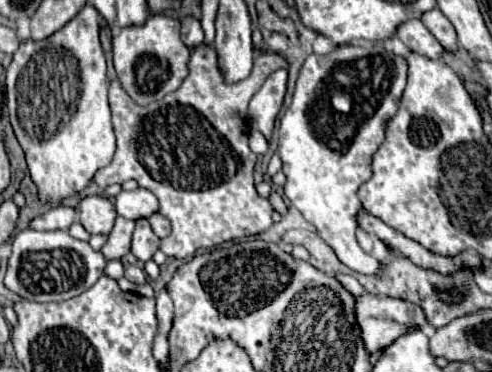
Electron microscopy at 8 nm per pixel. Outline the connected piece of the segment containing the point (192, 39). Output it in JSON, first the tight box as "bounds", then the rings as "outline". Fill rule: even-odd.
{"bounds":[182,16,204,48],"outline":[[[194,16],[182,18],[182,40],[188,48],[196,48],[198,44],[204,42],[204,30],[202,30],[198,18],[194,18]]]}

